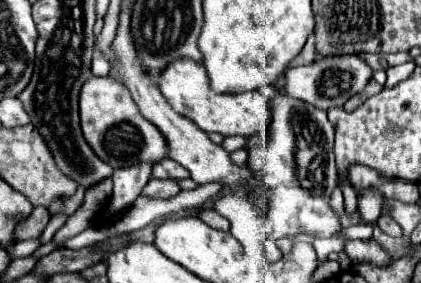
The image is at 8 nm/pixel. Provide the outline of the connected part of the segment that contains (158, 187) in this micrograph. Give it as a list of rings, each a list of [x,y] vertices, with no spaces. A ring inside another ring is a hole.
[[[151,179],[145,189],[141,191],[143,197],[151,197],[151,199],[169,199],[173,195],[177,195],[181,189],[177,185],[177,181],[173,179],[165,179],[165,181],[159,181],[159,179]]]

